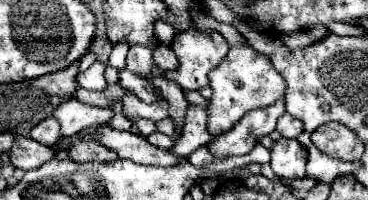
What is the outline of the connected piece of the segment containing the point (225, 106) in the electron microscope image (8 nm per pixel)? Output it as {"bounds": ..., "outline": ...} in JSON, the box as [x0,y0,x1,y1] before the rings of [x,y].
{"bounds":[206,46,284,138],"outline":[[[250,46],[242,48],[230,48],[226,58],[218,64],[218,68],[208,72],[208,86],[212,88],[212,98],[210,106],[206,108],[208,122],[206,128],[212,134],[212,138],[228,132],[232,126],[240,122],[240,118],[254,110],[254,108],[264,108],[268,104],[274,104],[284,96],[284,82],[276,70],[272,70],[272,64],[268,62],[266,56],[256,52]]]}

